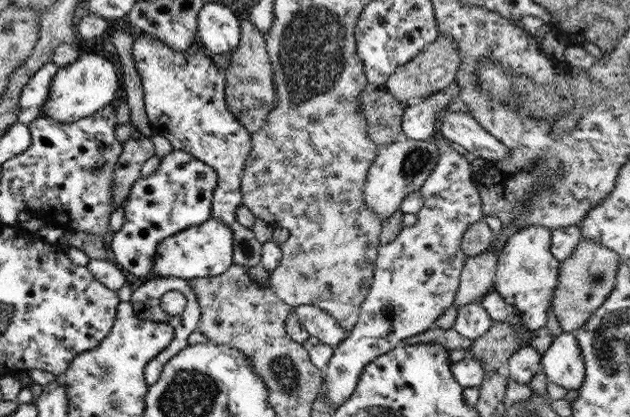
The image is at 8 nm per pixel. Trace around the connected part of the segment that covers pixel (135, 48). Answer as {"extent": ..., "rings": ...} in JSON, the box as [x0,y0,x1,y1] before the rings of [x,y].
{"extent":[131,32,261,268],"rings":[[[143,32],[137,33],[133,38],[131,57],[141,82],[144,111],[152,133],[163,135],[172,149],[192,155],[193,159],[207,165],[218,177],[213,188],[210,217],[215,221],[222,221],[231,230],[232,263],[245,268],[259,265],[261,245],[253,238],[253,232],[239,225],[235,217],[237,208],[242,203],[241,170],[245,157],[251,151],[252,139],[250,133],[227,109],[224,96],[224,69],[215,66],[211,62],[211,57],[198,44],[189,46],[184,52],[178,52],[157,40],[155,36]]]}

